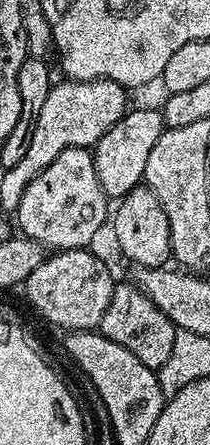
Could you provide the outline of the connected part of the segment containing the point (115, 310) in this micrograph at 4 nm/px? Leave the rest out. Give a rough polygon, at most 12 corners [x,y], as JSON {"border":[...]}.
{"border":[[118,284],[99,332],[157,371],[178,328],[136,284]]}

